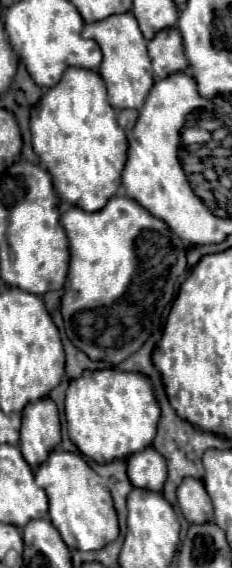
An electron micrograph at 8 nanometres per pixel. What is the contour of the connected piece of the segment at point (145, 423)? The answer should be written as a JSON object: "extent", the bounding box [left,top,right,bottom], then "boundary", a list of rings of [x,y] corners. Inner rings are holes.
{"extent":[66,369,160,465],"boundary":[[[118,369],[86,371],[78,379],[72,379],[66,391],[68,435],[80,453],[98,465],[128,459],[132,453],[150,447],[158,419],[160,407],[152,383],[140,373],[124,373]]]}

